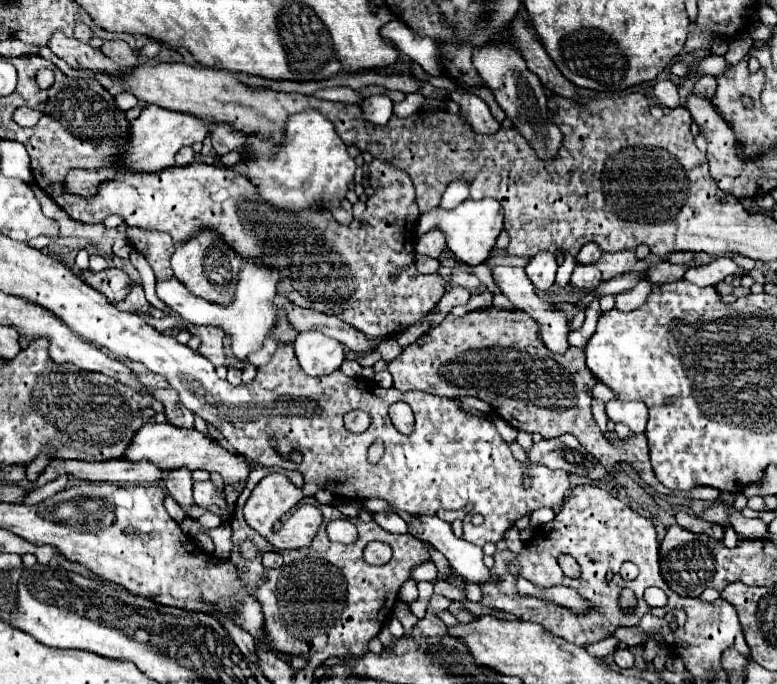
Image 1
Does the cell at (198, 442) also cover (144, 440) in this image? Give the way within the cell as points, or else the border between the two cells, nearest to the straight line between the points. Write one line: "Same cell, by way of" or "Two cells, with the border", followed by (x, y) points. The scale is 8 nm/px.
Same cell, by way of (144, 442)

